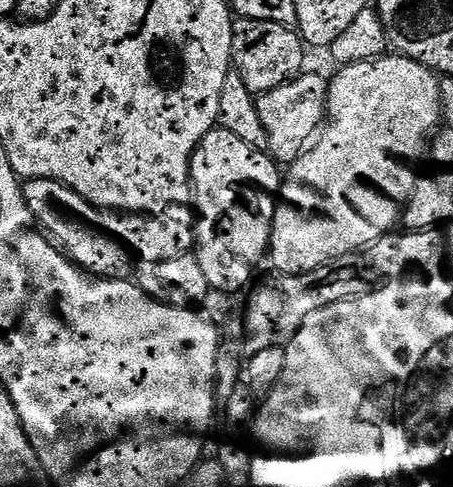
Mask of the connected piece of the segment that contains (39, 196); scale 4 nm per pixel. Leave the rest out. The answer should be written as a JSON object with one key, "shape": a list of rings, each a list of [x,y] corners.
{"shape":[[[54,178],[29,179],[23,185],[22,191],[35,223],[61,247],[74,265],[81,266],[95,278],[126,280],[131,277],[131,251],[123,246],[103,223],[102,226],[98,223],[99,211],[95,210],[88,200],[84,200],[84,196]]]}

